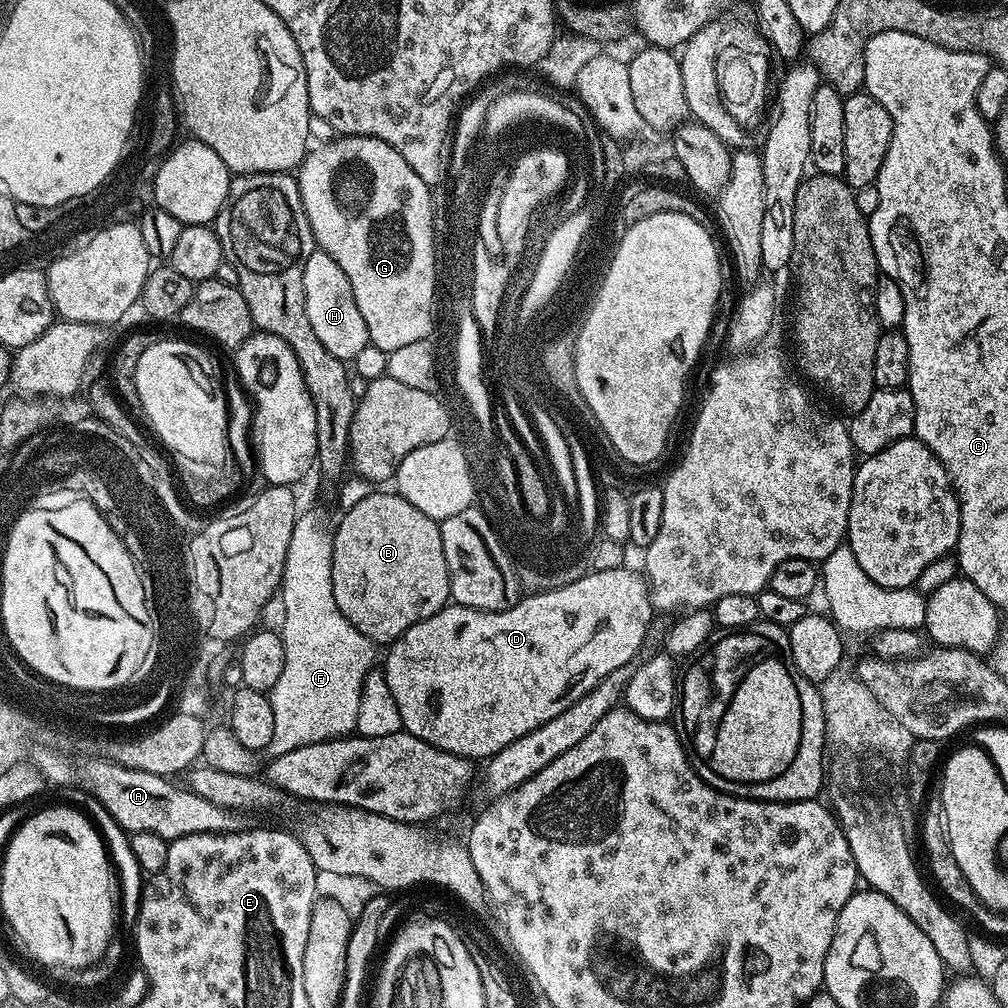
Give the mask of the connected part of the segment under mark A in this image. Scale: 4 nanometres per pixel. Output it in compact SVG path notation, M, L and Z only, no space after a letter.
M107 758L88 760L79 765L79 779L83 787L124 828L124 831L158 834L169 842L183 836L195 837L200 832L227 834L245 831L246 818L244 812L235 812L226 806L214 806L214 802L206 802L206 798L198 798L198 794L189 792L187 787L175 788L171 779L158 774L146 774L142 770L127 768L115 764Z

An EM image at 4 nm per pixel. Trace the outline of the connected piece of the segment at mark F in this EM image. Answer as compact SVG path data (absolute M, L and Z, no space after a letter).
M318 509L301 511L296 518L294 534L290 534L290 550L286 550L284 579L278 589L278 600L284 603L284 621L278 631L284 647L284 665L278 682L267 693L270 710L274 710L274 735L266 749L269 757L281 756L298 746L320 744L324 740L347 738L356 732L358 706L362 698L362 686L378 664L375 640L366 638L338 610L332 589L332 534L324 516Z

